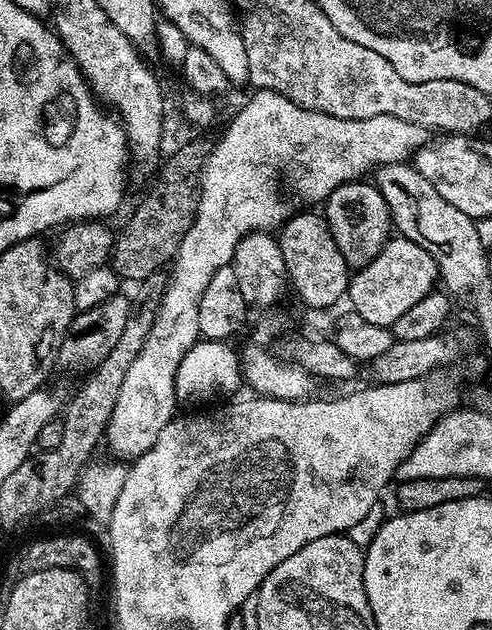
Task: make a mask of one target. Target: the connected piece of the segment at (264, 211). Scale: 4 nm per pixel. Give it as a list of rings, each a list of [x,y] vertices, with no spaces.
[[[259,89],[252,95],[254,97],[230,119],[225,134],[217,142],[212,142],[205,156],[197,212],[171,262],[173,271],[170,274],[168,272],[165,292],[157,306],[151,331],[147,331],[147,343],[143,343],[143,351],[135,355],[135,363],[131,363],[123,379],[123,387],[119,387],[119,399],[115,399],[115,411],[105,429],[103,441],[106,446],[109,444],[110,451],[114,453],[112,456],[122,462],[132,463],[142,457],[153,446],[155,439],[159,439],[159,431],[163,431],[163,427],[167,427],[167,423],[171,423],[178,412],[175,371],[179,371],[183,355],[187,355],[187,351],[191,351],[193,344],[201,337],[199,299],[203,299],[203,291],[207,291],[211,275],[215,275],[219,267],[232,262],[235,247],[246,235],[272,230],[289,220],[291,208],[288,199],[281,194],[281,173],[289,173],[289,185],[299,196],[324,203],[329,200],[335,187],[372,174],[378,165],[408,162],[431,137],[430,130],[422,125],[407,123],[407,119],[397,119],[395,115],[375,115],[371,119],[339,119],[335,115],[304,109],[299,103],[270,89]]]

